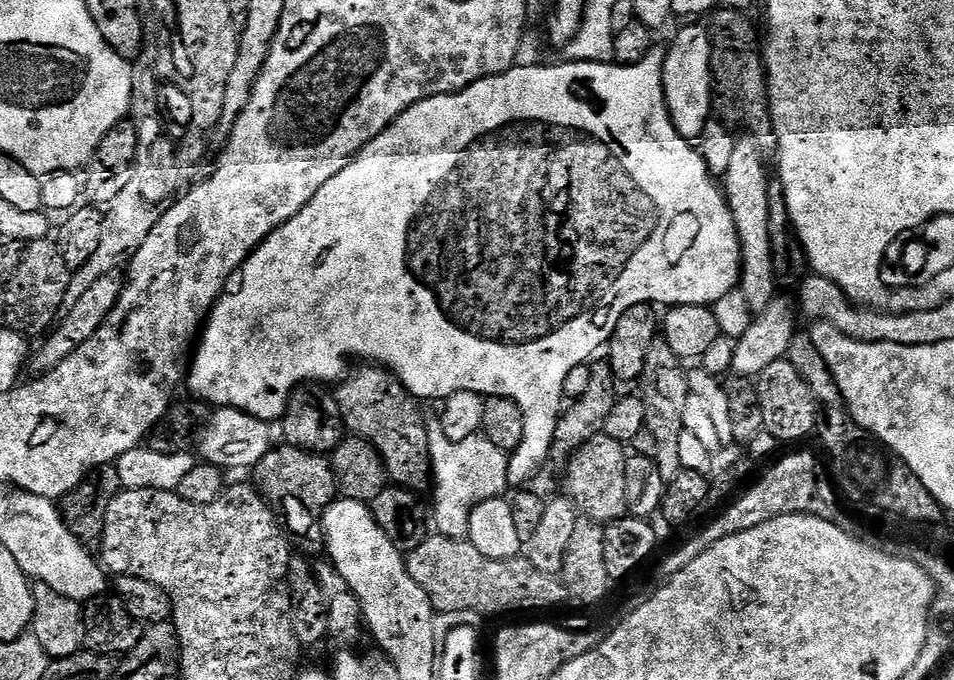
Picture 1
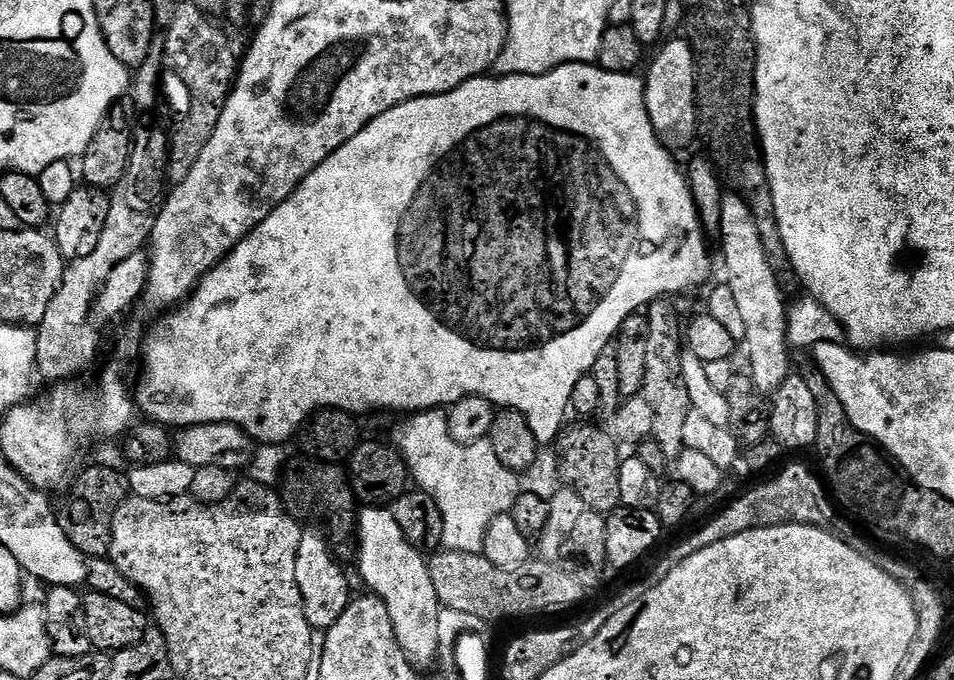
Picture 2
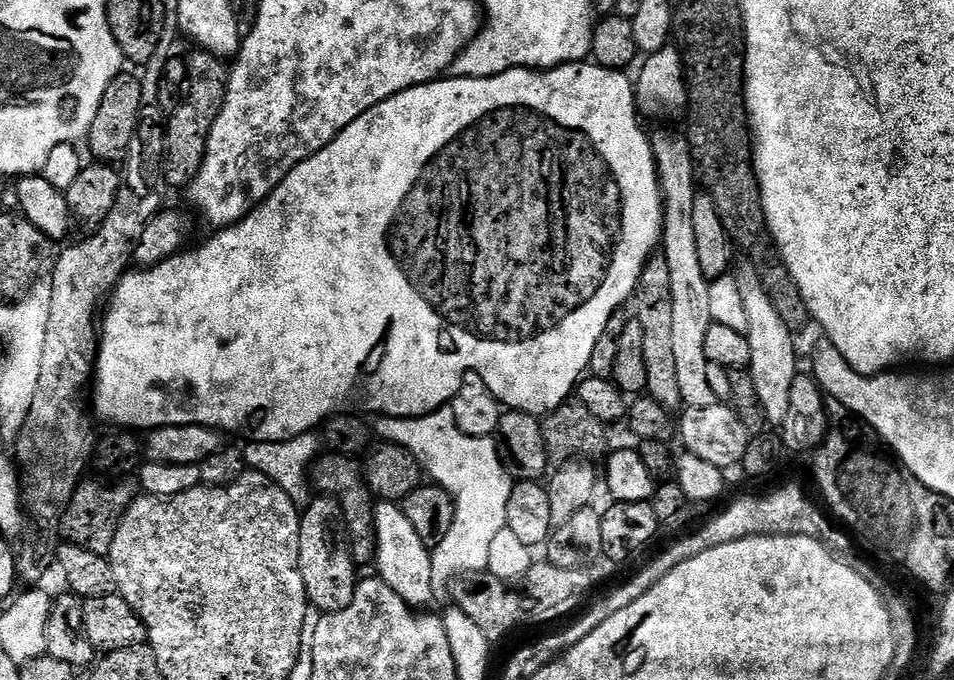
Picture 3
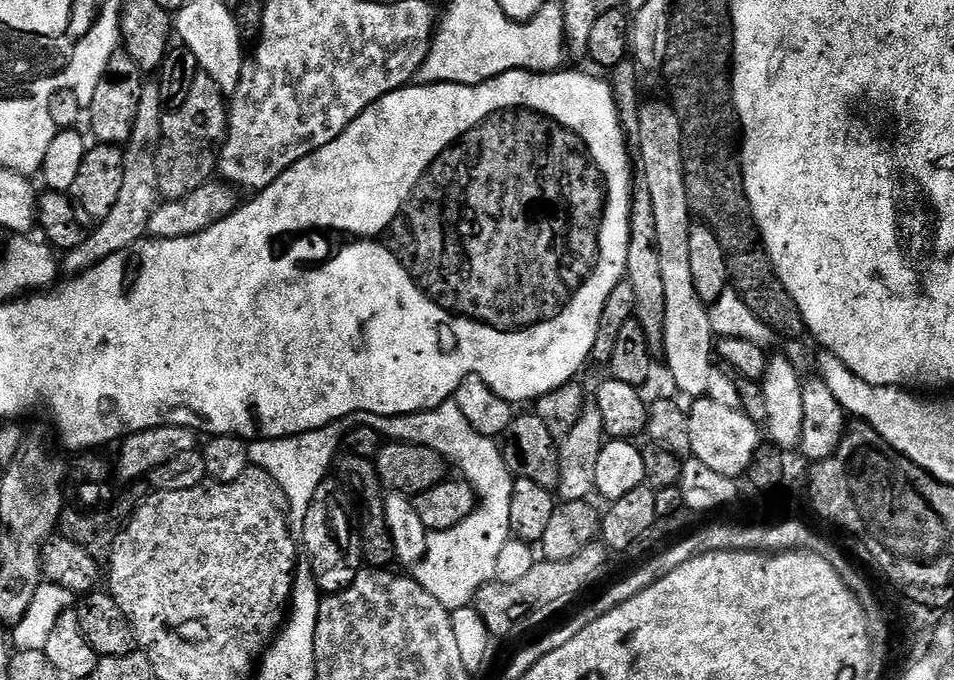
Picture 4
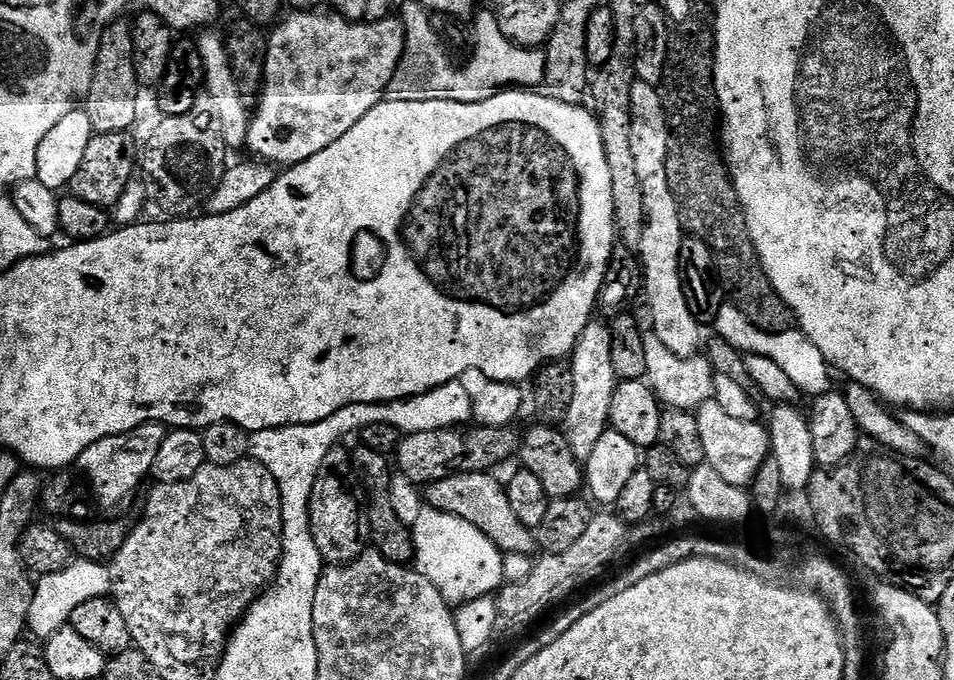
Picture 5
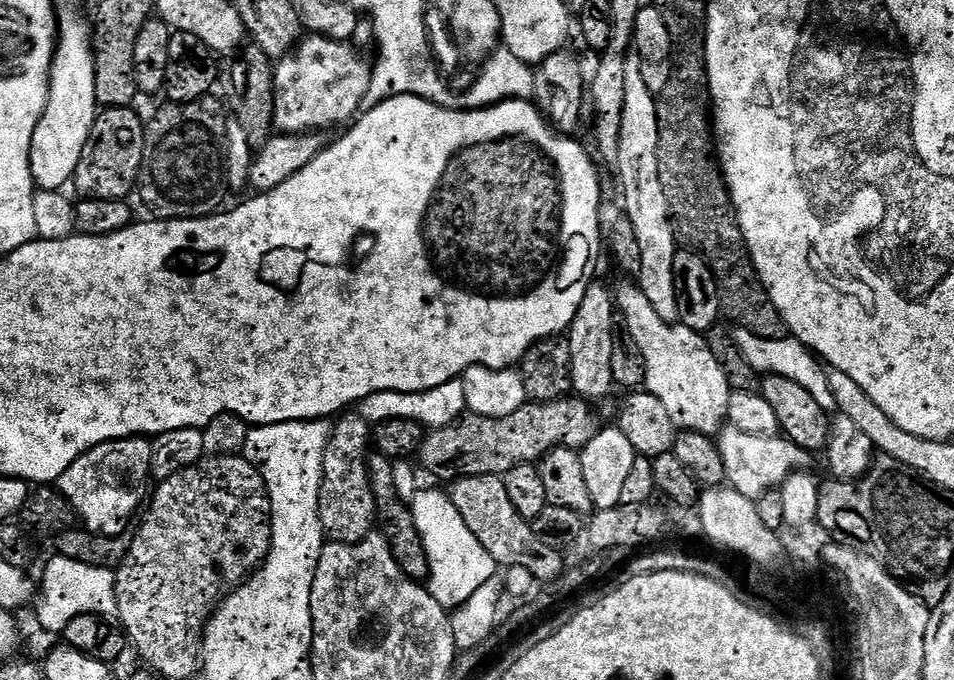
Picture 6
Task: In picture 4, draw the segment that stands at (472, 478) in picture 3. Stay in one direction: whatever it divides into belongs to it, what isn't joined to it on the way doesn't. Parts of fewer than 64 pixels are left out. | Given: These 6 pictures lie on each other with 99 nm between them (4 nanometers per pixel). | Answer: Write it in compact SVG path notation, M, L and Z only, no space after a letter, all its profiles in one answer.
M455 399L412 416L375 417L374 428L381 437L403 438L407 443L421 444L446 458L464 456L460 468L465 473L461 473L472 485L478 503L462 522L429 535L428 548L423 560L415 565L414 578L450 610L471 605L477 590L495 577L498 553L512 536L510 498L514 477L508 471L501 445L491 437L478 434L466 422L466 414L462 414Z

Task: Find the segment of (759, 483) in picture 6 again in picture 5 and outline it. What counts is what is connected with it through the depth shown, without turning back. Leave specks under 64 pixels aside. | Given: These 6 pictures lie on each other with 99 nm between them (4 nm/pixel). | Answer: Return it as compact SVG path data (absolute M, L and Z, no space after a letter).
M715 398L710 399L695 409L698 422L698 434L702 434L702 450L706 463L731 486L747 489L754 474L764 465L770 456L770 432L763 423L741 422L730 418L718 406Z

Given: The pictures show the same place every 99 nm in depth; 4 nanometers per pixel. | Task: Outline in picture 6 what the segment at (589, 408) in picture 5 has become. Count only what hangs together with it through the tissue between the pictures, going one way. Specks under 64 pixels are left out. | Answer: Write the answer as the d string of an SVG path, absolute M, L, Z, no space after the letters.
M599 282L589 284L586 298L582 298L582 306L578 306L578 314L572 327L566 333L570 346L570 366L572 367L572 392L577 397L589 402L597 402L603 396L614 391L610 357L614 354L614 342L618 335L617 329L612 329L617 320L618 309L614 303L613 293Z

